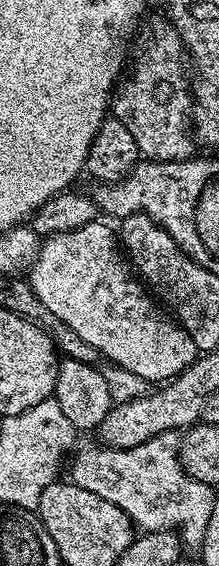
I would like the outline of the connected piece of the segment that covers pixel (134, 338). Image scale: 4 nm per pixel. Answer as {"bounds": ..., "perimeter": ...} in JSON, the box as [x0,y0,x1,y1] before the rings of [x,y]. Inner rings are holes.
{"bounds":[26,219,198,382],"perimeter":[[[97,219],[81,229],[43,238],[26,280],[32,285],[34,295],[66,327],[71,327],[100,352],[101,358],[109,357],[118,368],[144,381],[167,382],[196,362],[198,350],[194,339],[141,284],[122,252],[117,230],[103,225],[102,221]]]}

